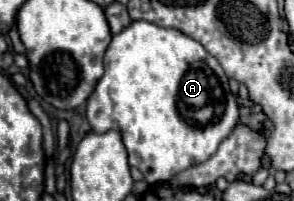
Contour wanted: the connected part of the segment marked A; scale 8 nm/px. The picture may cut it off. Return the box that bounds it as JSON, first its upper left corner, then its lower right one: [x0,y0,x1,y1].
[87,22,239,184]

